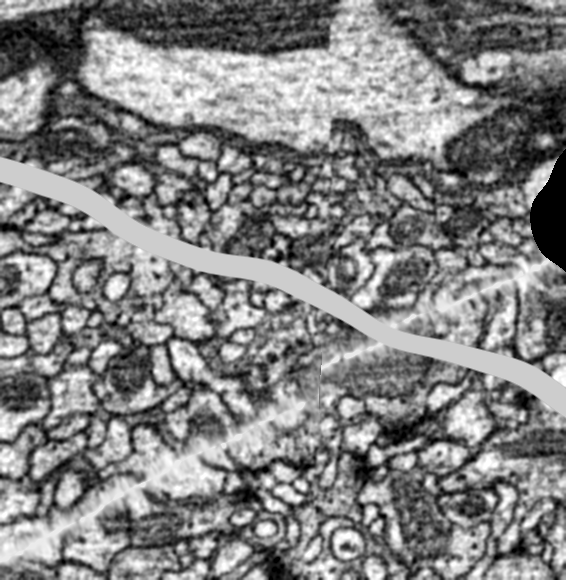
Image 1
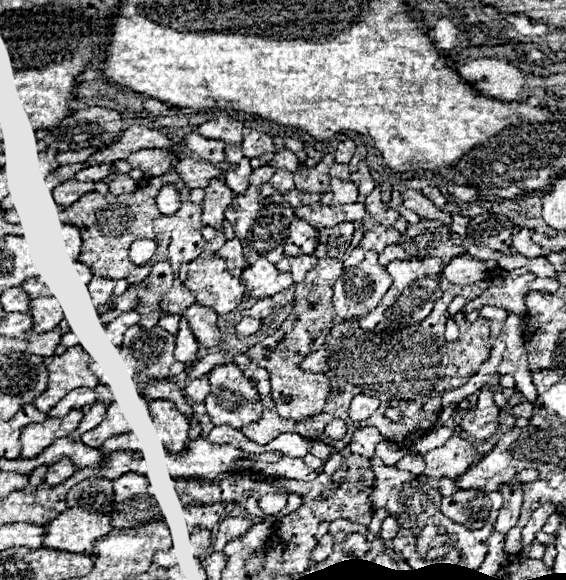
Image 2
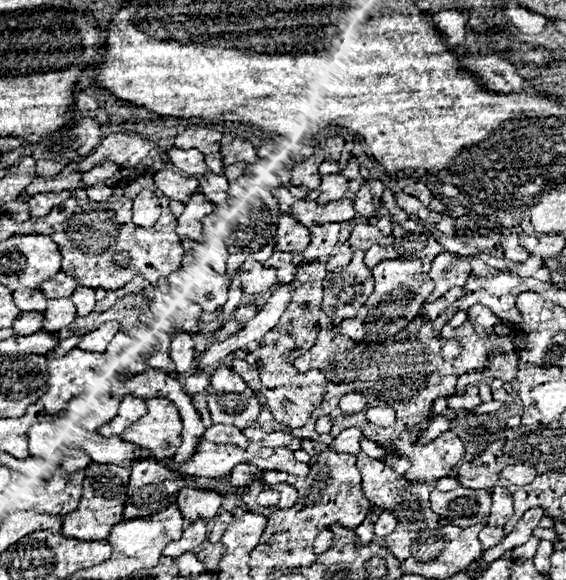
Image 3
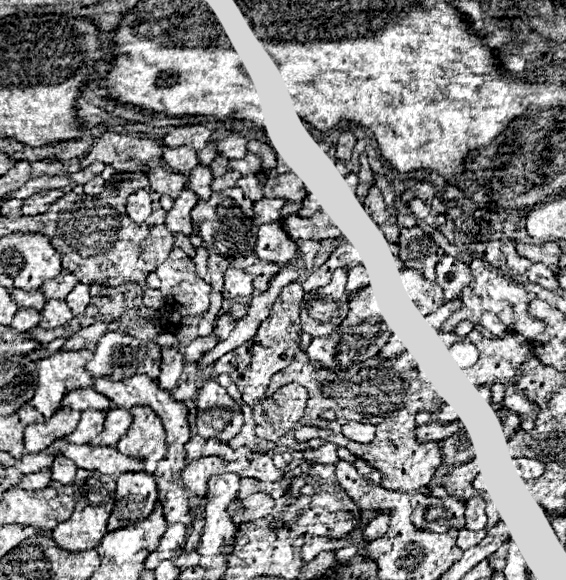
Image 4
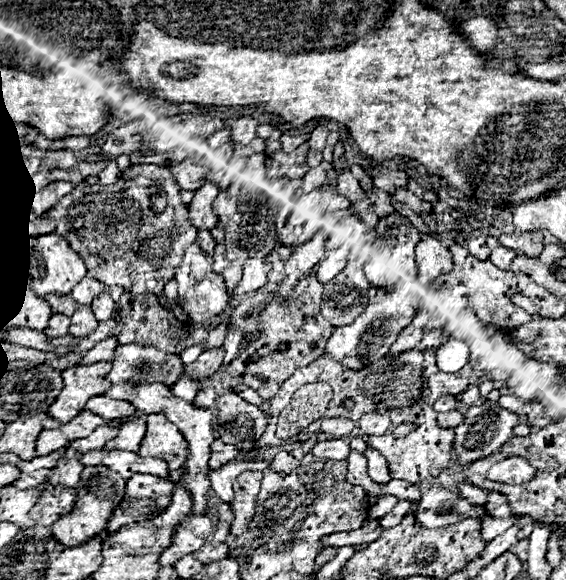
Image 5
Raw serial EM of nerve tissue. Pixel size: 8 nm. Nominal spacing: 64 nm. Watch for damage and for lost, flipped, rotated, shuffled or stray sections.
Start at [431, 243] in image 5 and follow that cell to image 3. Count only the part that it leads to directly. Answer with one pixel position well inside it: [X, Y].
[448, 272]

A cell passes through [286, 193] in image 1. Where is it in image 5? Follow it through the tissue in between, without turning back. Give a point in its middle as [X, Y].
[294, 165]

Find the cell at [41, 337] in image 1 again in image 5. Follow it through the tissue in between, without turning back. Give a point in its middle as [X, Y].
[83, 324]

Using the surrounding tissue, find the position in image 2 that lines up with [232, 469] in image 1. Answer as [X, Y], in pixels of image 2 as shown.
[239, 445]

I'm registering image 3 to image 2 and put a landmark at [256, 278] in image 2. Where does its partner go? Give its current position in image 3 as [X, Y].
[244, 279]

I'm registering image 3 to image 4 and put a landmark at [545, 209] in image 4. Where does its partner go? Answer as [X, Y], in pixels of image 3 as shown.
[549, 207]

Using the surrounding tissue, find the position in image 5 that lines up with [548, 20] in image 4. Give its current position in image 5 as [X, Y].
[515, 19]

